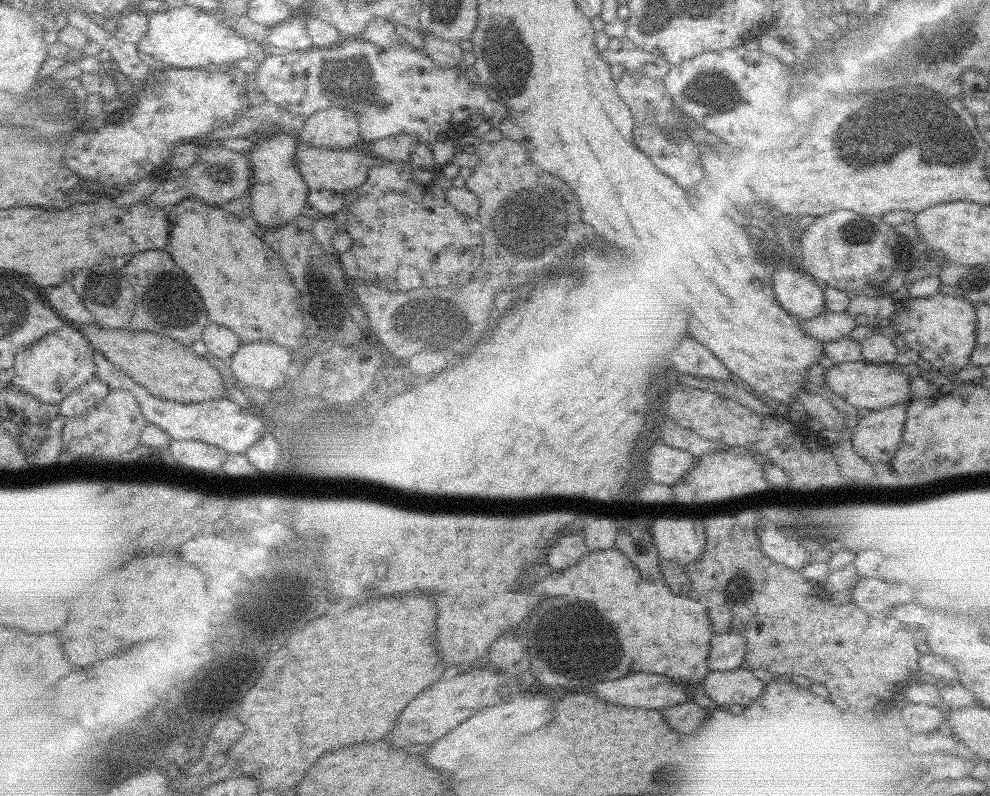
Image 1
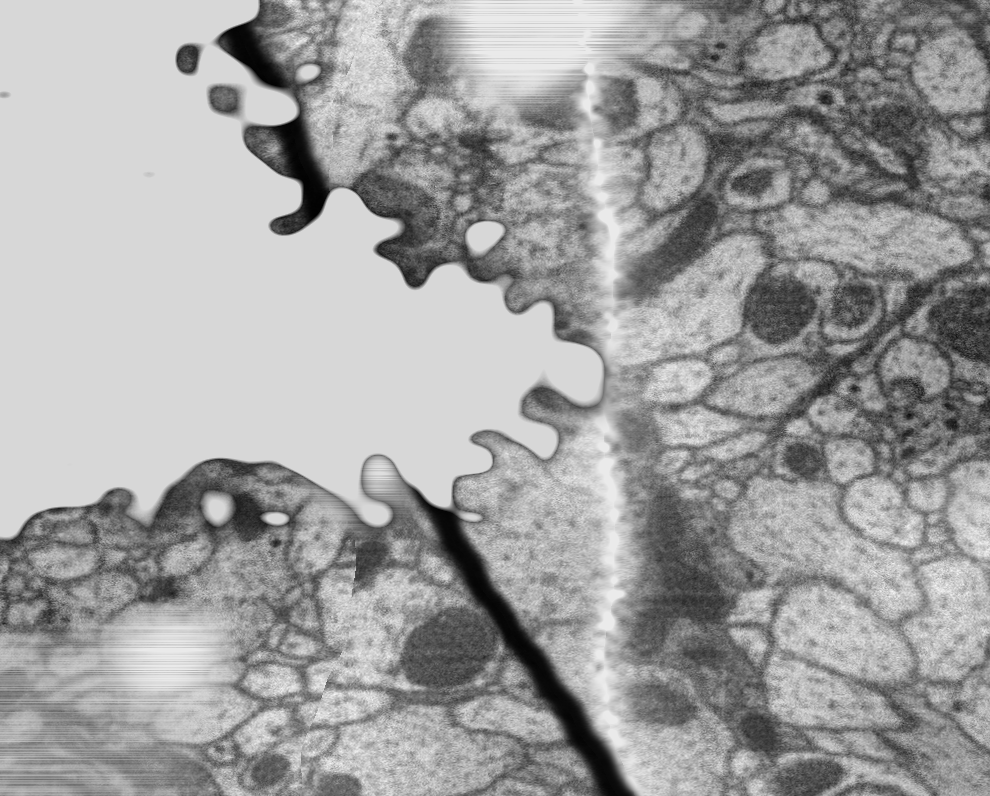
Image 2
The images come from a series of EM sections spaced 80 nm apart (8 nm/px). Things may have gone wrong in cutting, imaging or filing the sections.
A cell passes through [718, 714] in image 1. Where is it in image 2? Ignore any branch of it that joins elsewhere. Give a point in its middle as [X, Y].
[270, 724]

